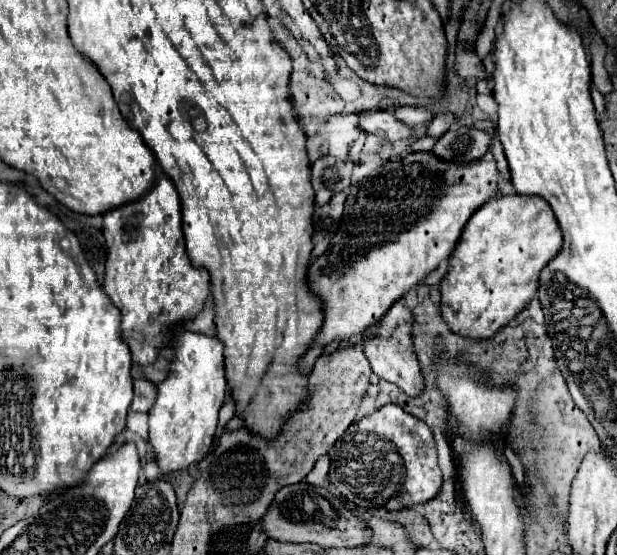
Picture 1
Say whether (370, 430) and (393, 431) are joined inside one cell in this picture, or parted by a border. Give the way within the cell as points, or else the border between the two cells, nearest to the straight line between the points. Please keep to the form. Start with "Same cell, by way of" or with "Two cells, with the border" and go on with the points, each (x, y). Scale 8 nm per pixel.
Same cell, by way of (380, 422)

